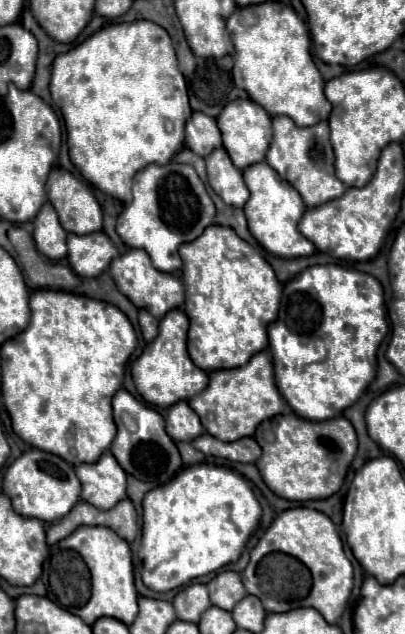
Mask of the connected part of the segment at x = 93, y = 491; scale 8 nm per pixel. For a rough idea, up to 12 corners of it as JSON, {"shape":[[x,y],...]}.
{"shape":[[111,452],[79,464],[81,500],[111,510],[127,474]]}

